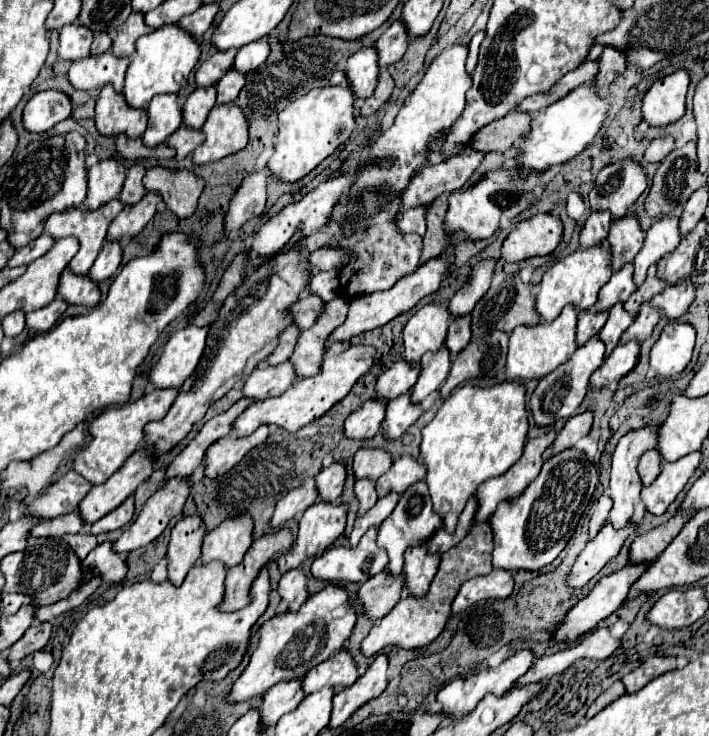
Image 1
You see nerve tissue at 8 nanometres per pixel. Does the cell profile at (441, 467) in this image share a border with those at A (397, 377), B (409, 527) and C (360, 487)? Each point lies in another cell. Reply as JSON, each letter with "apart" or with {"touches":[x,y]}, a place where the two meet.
{"A":"apart","B":{"touches":[432,503]},"C":"apart"}

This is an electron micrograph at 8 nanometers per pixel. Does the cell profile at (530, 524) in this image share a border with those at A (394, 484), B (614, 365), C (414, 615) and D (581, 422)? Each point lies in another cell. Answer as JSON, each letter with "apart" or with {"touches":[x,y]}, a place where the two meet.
{"A":"apart","B":"apart","C":{"touches":[493,543]},"D":{"touches":[560,452]}}

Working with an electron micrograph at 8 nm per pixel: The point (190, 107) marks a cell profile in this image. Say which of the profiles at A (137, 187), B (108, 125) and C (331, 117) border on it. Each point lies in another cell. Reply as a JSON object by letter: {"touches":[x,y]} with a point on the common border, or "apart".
{"A":"apart","B":"apart","C":"apart"}

